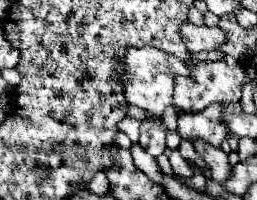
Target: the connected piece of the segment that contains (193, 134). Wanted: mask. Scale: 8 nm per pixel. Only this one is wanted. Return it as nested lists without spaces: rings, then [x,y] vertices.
[[[211,104],[211,108],[203,110],[203,112],[179,112],[179,120],[177,120],[177,134],[183,140],[205,140],[211,146],[221,146],[219,142],[223,142],[223,138],[229,134],[227,128],[223,128],[223,124],[219,124],[219,112],[241,112],[239,104],[229,104],[229,106],[221,106],[221,104]]]

